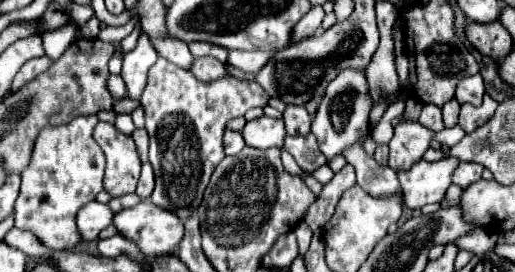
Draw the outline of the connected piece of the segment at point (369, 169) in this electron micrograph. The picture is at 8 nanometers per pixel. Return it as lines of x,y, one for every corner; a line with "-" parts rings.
362,142
346,148
346,152
342,152
342,156
346,158
348,164
354,166
358,184
362,184
362,188
368,190
372,196
386,198
400,190
394,170
388,166
380,166
372,156
368,156
362,148

